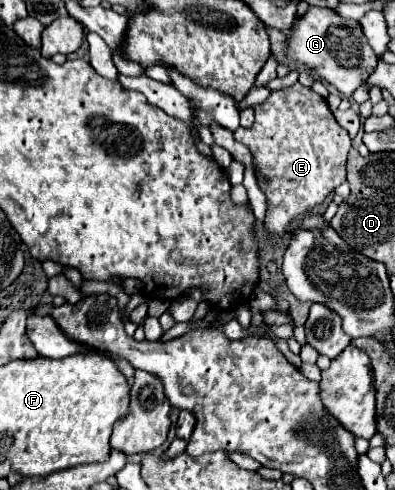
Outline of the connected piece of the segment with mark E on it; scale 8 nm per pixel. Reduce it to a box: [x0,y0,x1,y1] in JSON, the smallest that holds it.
[235,82,351,244]

